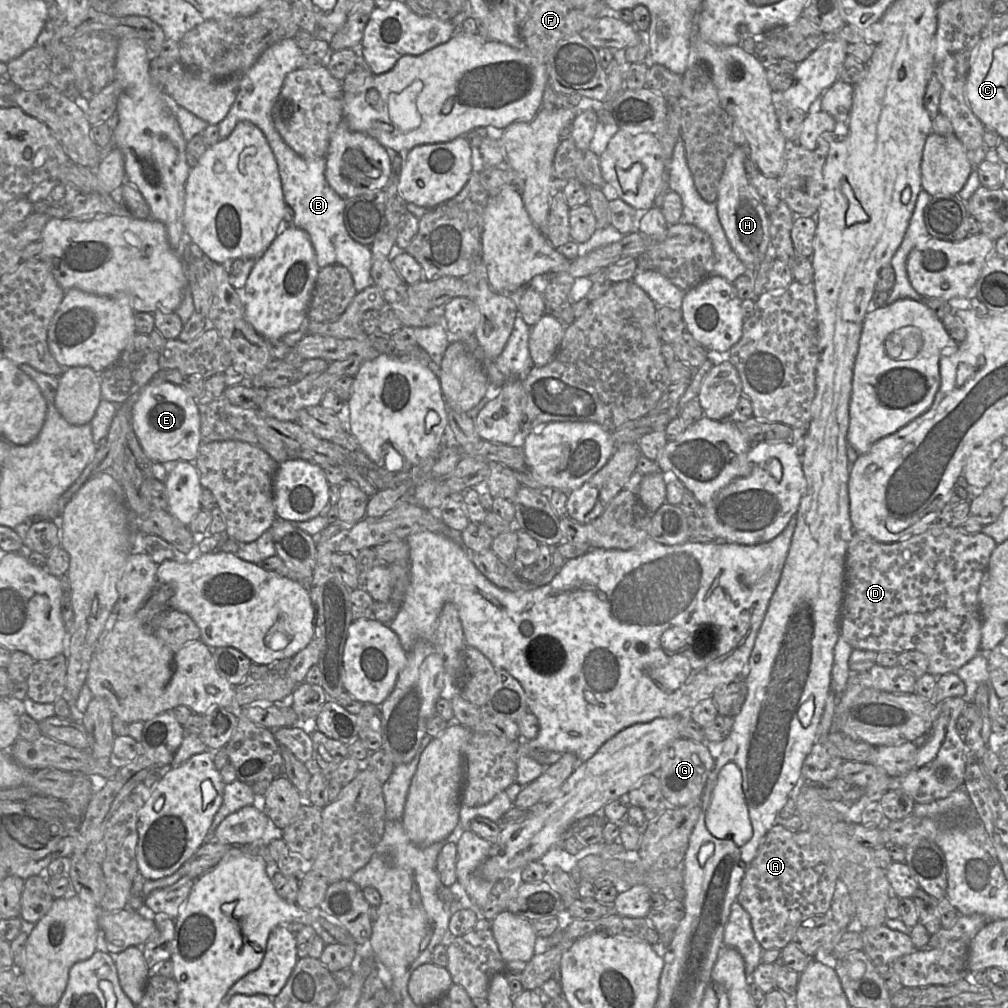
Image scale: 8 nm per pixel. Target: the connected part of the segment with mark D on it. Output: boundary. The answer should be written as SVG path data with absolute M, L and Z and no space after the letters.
M935 523L931 524L920 534L891 543L879 542L865 533L855 531L846 555L845 595L841 609L840 635L844 637L853 649L872 650L876 653L889 650L897 654L907 650L918 650L927 656L929 661L928 672L935 676L957 671L980 651L981 612L979 589L996 545L997 543L994 539L984 533L966 534L952 526L938 526Z

